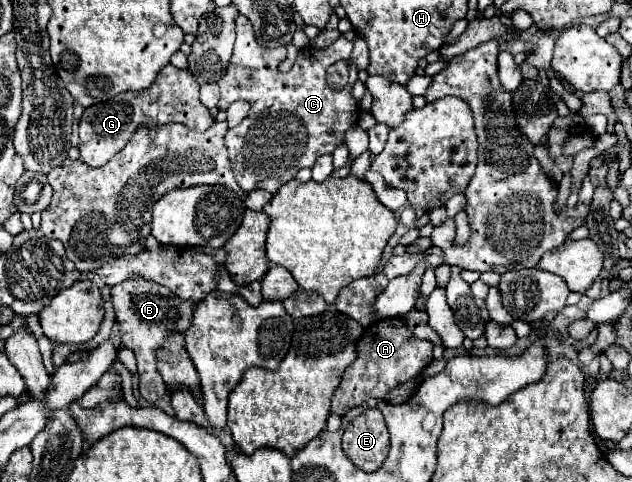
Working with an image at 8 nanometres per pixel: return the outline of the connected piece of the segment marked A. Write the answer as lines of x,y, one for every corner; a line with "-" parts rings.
393,317
369,325
357,343
357,359
345,369
345,375
333,393
331,413
341,417
355,405
365,403
367,399
385,399
393,387
419,375
421,369
431,361
433,343
413,337
413,331
405,325
403,319

